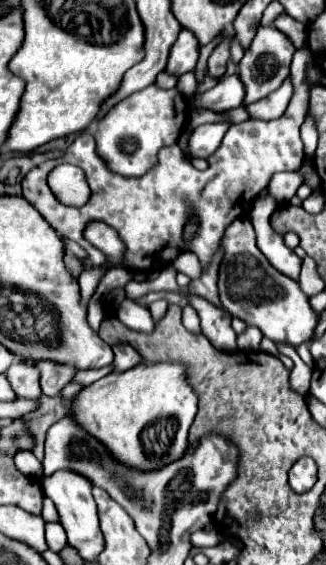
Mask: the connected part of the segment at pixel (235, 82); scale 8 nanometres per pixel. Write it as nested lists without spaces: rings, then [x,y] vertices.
[[[227,75],[213,89],[197,93],[193,103],[195,109],[211,109],[215,113],[223,113],[239,107],[243,103],[243,97],[245,97],[245,87],[239,75]]]

